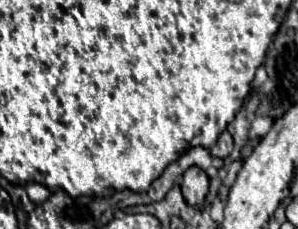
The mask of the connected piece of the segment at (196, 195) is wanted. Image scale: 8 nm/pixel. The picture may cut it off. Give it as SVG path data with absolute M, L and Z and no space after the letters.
M190 167L182 175L182 195L188 205L202 205L208 193L208 175L200 167Z

